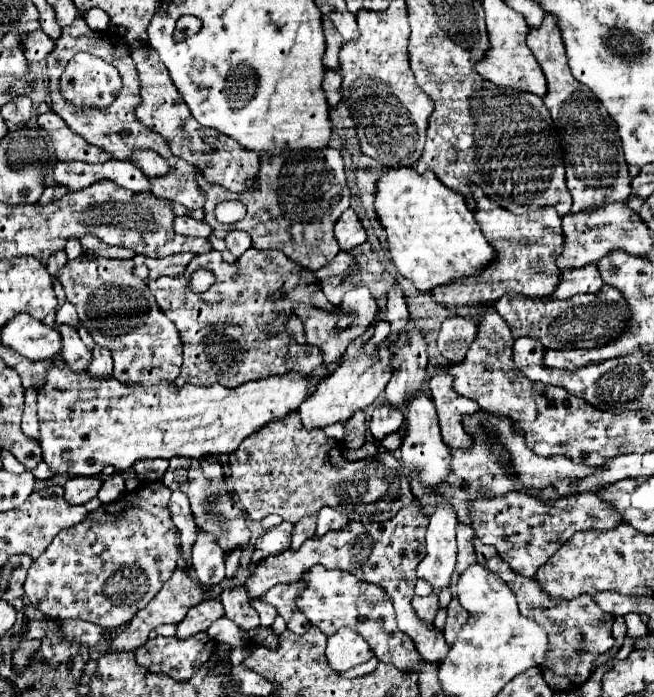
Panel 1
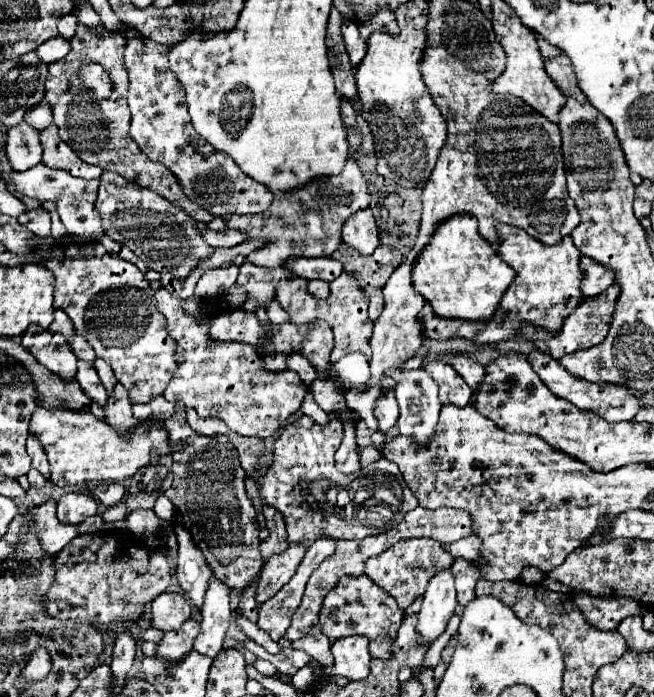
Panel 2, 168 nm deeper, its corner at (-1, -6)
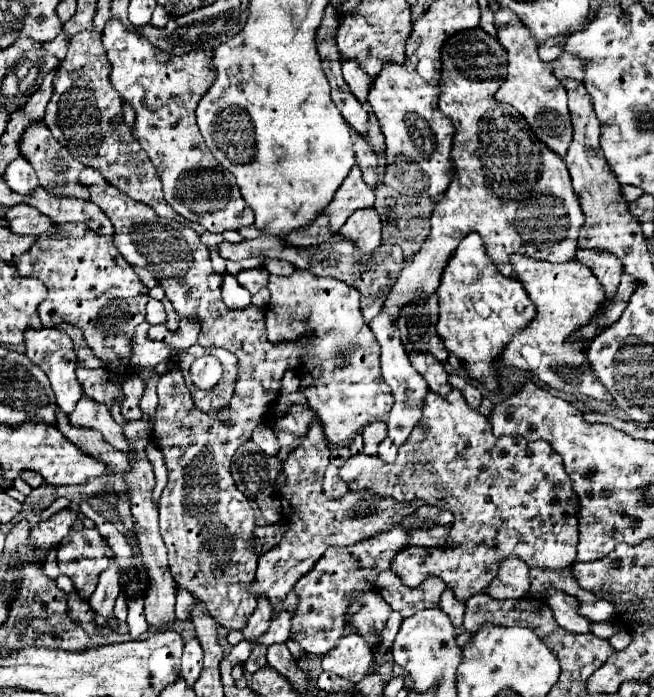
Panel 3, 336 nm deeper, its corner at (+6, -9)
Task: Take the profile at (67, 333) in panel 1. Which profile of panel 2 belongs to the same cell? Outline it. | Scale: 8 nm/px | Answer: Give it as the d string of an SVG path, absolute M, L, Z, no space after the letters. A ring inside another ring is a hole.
M78 361L78 377L76 377L76 381L80 383L82 391L84 391L94 403L98 403L100 407L106 405L106 401L108 401L106 389L104 389L104 385L100 383L98 373L96 373L96 369L94 369L92 365L86 365L84 361Z

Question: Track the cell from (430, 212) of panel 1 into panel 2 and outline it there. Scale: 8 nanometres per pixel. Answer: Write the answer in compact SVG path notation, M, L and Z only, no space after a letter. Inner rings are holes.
M452 217L438 225L432 241L420 253L412 269L414 289L432 305L442 319L466 319L488 323L500 307L502 295L512 285L516 271L504 263L496 249L478 233L478 219Z

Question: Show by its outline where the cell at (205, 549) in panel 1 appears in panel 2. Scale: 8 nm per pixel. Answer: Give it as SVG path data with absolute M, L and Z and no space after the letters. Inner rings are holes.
M212 577L210 581L200 613L202 621L200 621L200 633L194 639L194 651L214 659L222 651L222 641L232 615L230 591L226 589L226 585L220 585L216 577Z

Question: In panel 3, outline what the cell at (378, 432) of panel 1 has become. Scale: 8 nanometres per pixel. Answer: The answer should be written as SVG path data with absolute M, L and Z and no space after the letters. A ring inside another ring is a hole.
M295 270L291 276L269 276L269 292L271 300L265 306L265 318L267 318L267 338L271 342L281 340L295 340L299 334L305 334L307 330L315 330L315 344L311 346L305 364L301 364L299 374L301 378L301 392L305 394L309 408L317 412L317 416L325 424L327 440L338 444L351 438L359 428L367 426L375 420L385 420L393 396L387 384L381 378L379 370L379 344L375 336L371 336L371 328L365 324L361 310L359 310L359 292L353 286L347 286L341 280L335 278L317 278L311 272Z

